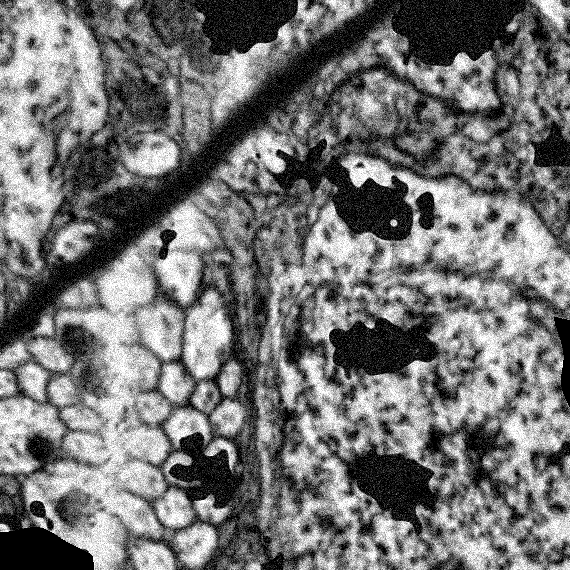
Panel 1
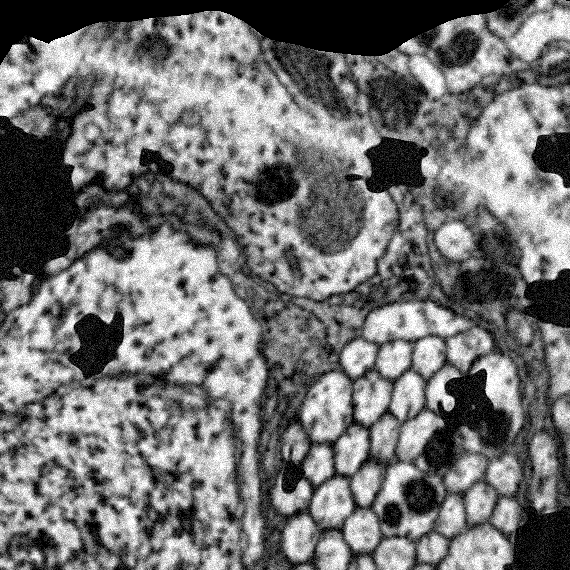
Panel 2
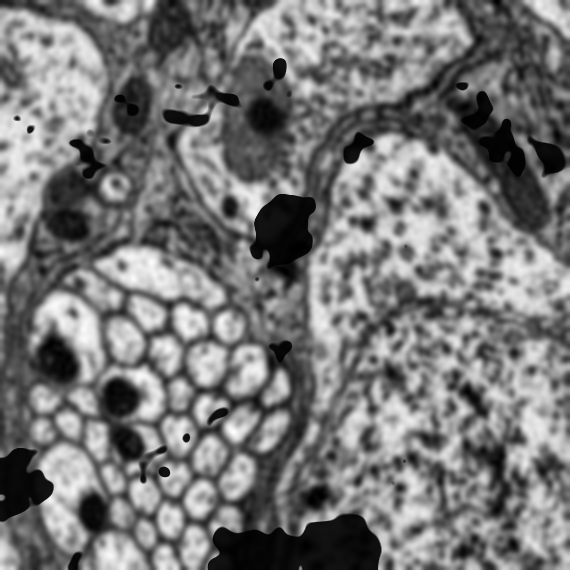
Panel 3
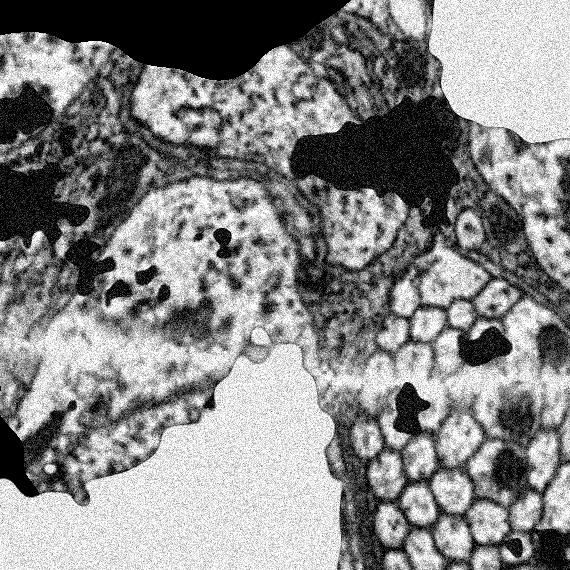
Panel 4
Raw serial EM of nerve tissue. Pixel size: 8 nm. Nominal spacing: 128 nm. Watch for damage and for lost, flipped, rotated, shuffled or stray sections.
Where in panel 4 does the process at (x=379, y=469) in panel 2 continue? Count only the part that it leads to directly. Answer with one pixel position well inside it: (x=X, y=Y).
(x=460, y=437)

